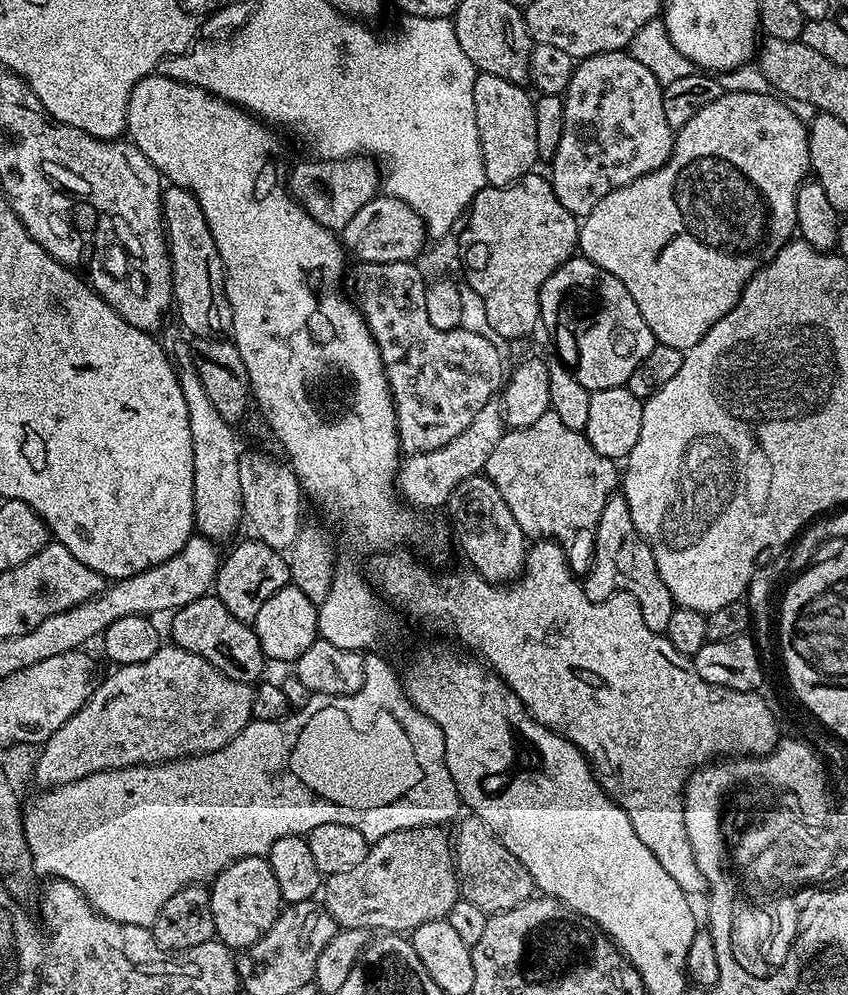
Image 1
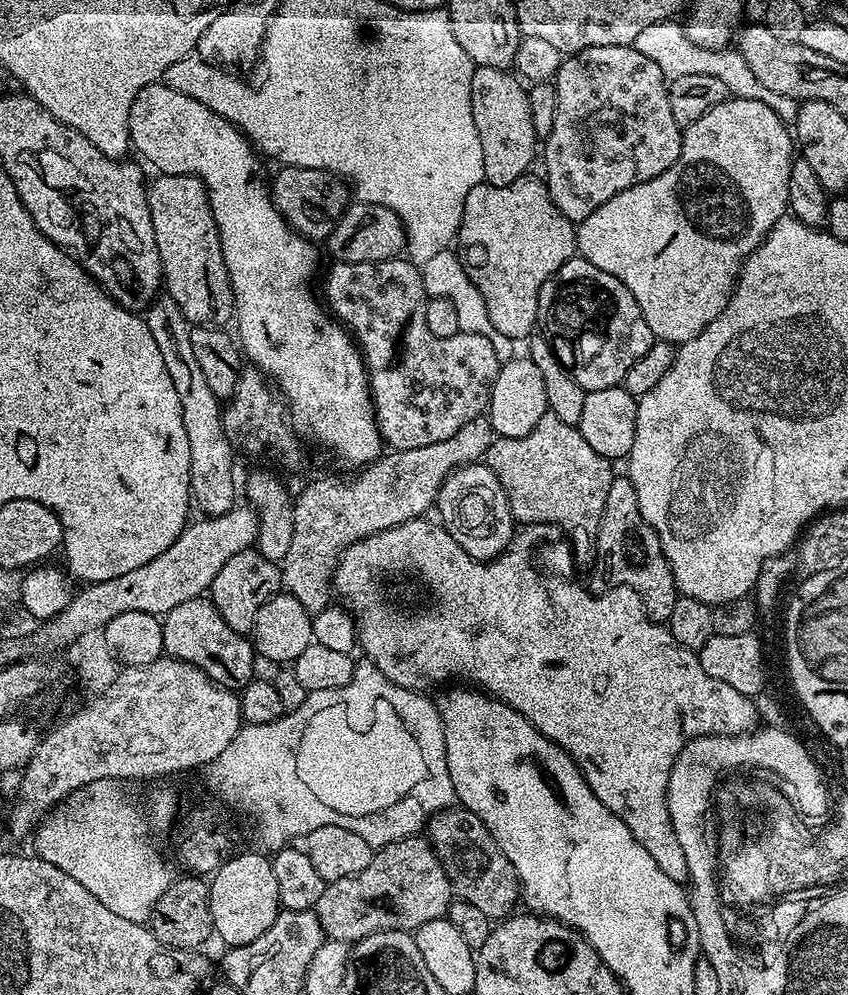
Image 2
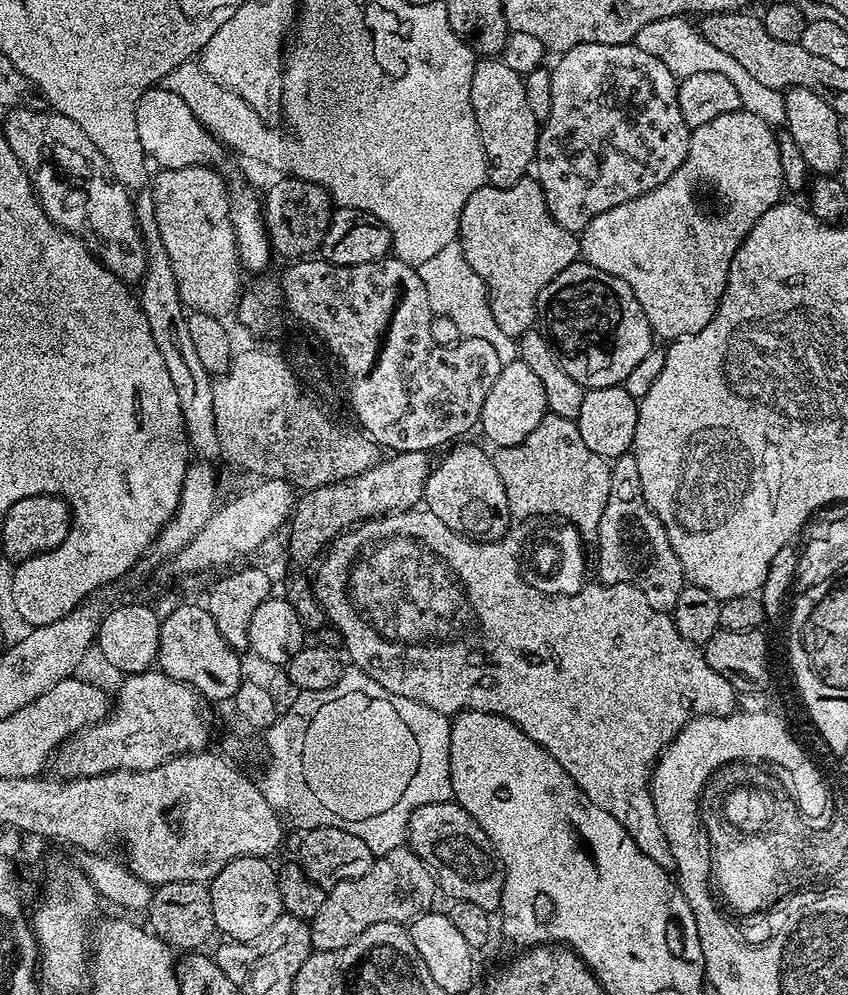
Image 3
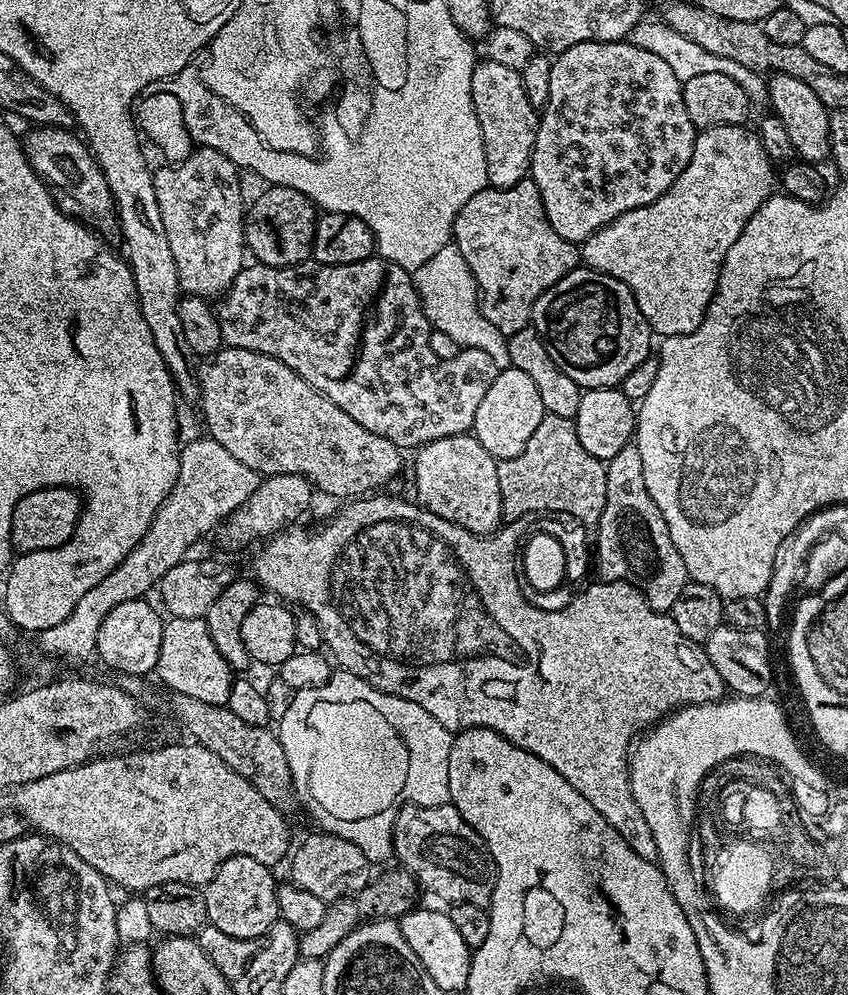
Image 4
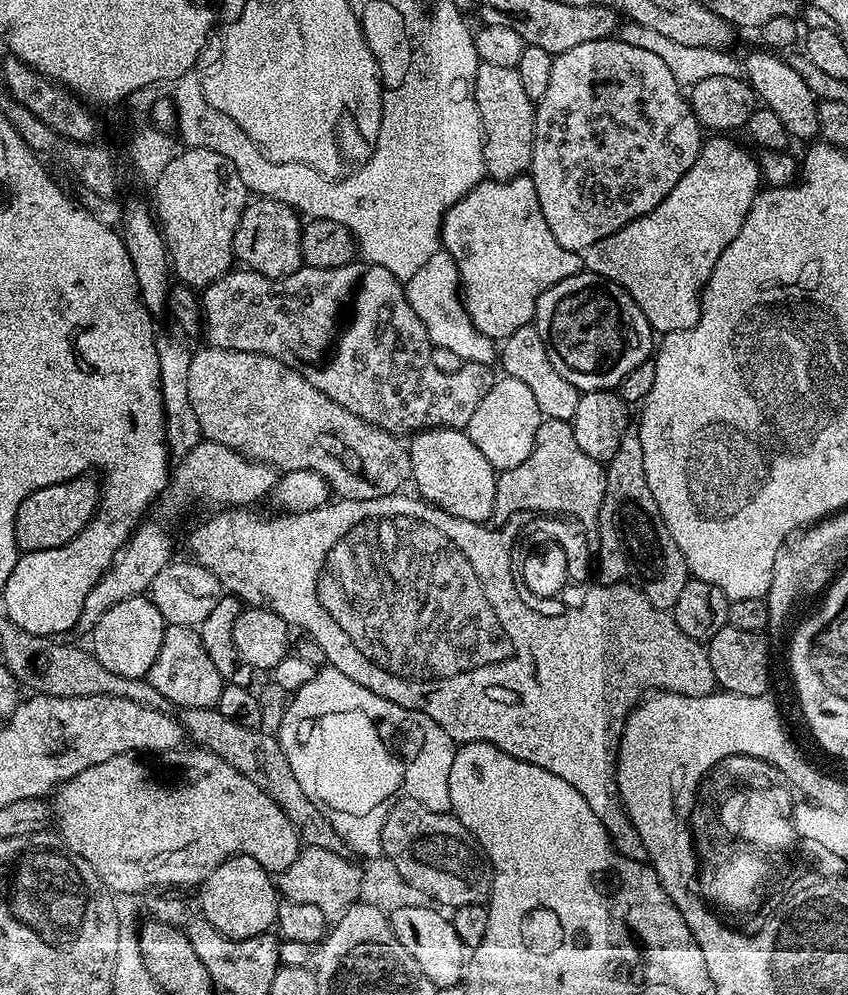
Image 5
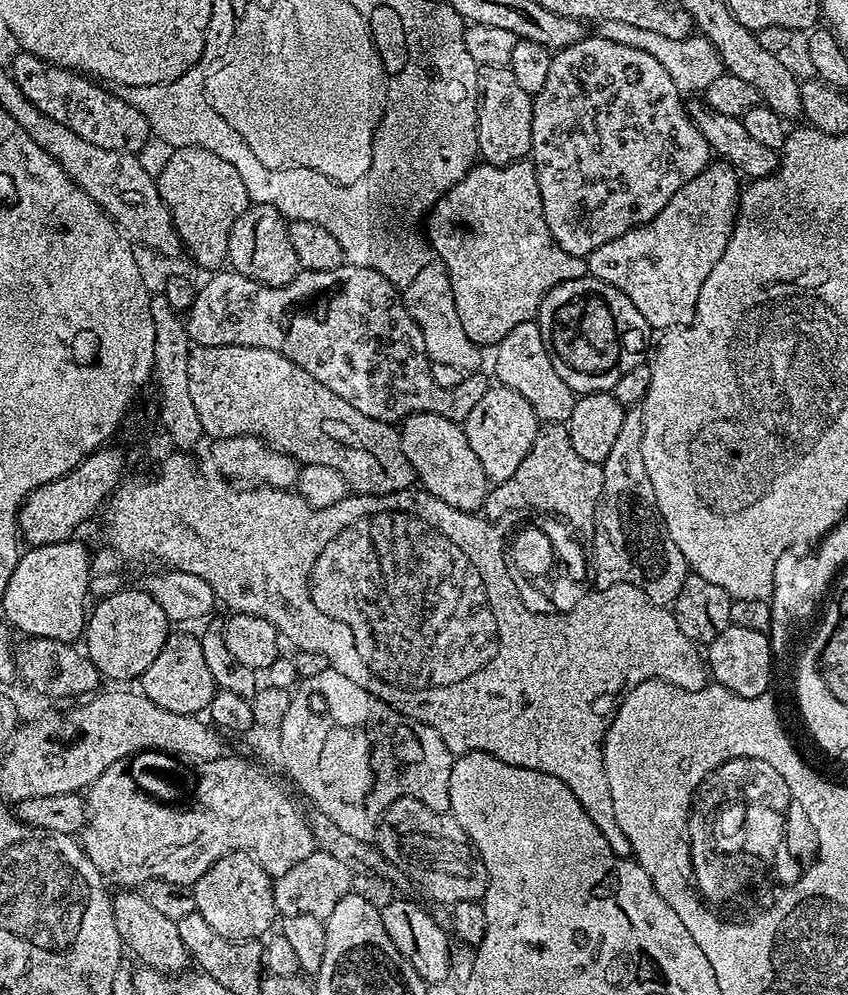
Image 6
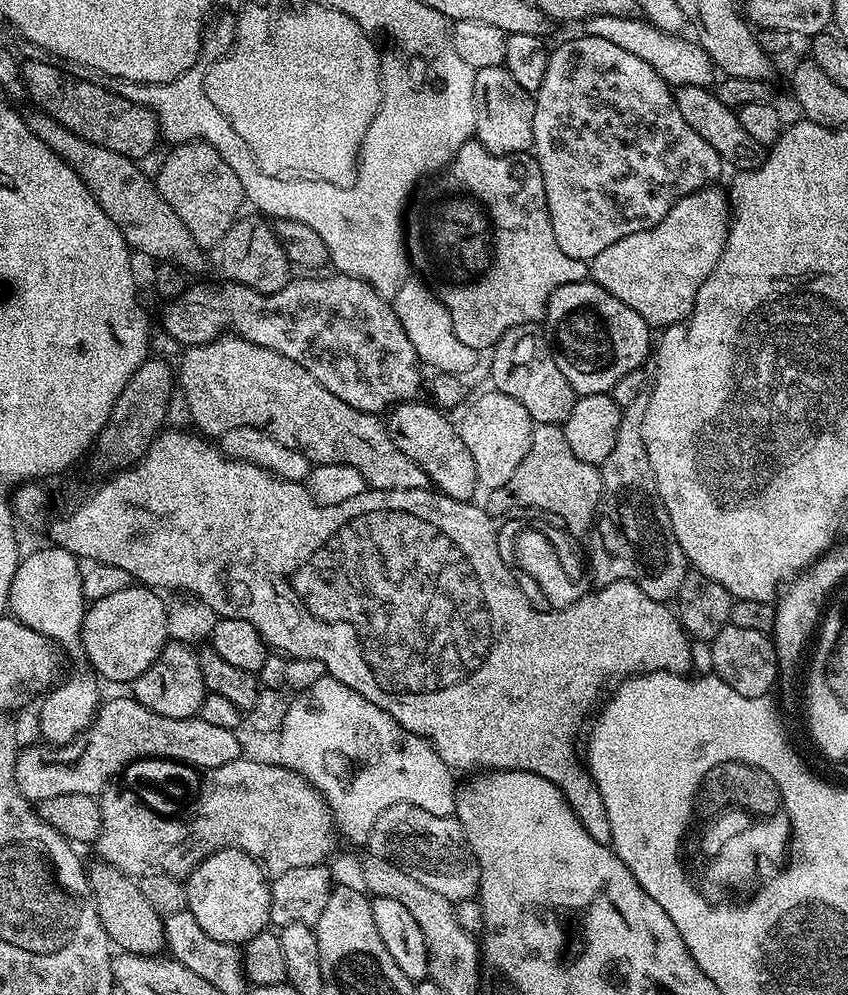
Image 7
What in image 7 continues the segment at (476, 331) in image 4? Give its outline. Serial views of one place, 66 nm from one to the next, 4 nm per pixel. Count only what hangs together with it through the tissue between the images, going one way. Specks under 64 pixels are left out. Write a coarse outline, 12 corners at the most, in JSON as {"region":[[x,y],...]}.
{"region":[[415,278],[390,300],[421,365],[463,377],[477,349]]}

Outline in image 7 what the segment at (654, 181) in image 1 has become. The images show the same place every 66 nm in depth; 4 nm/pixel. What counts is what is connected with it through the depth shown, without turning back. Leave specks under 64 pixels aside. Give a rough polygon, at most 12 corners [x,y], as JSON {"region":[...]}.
{"region":[[691,192],[590,262],[592,283],[663,330],[722,258],[730,201]]}

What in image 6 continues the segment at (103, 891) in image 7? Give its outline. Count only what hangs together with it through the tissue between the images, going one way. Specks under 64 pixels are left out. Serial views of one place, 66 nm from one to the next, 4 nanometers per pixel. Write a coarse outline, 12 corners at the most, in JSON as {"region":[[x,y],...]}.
{"region":[[136,890],[112,896],[123,947],[180,974],[190,957],[176,921]]}

